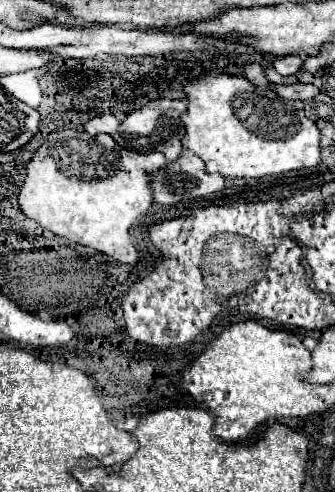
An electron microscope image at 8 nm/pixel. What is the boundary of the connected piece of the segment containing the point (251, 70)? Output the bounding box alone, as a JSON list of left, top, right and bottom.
[239,63,267,87]

